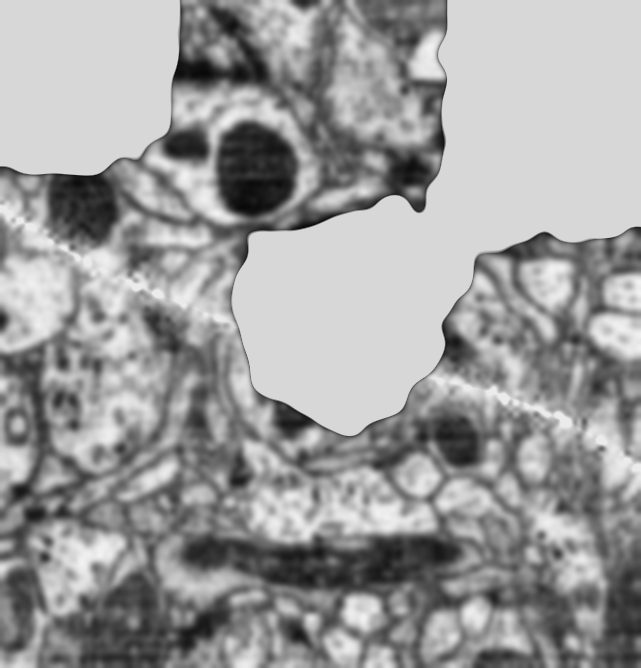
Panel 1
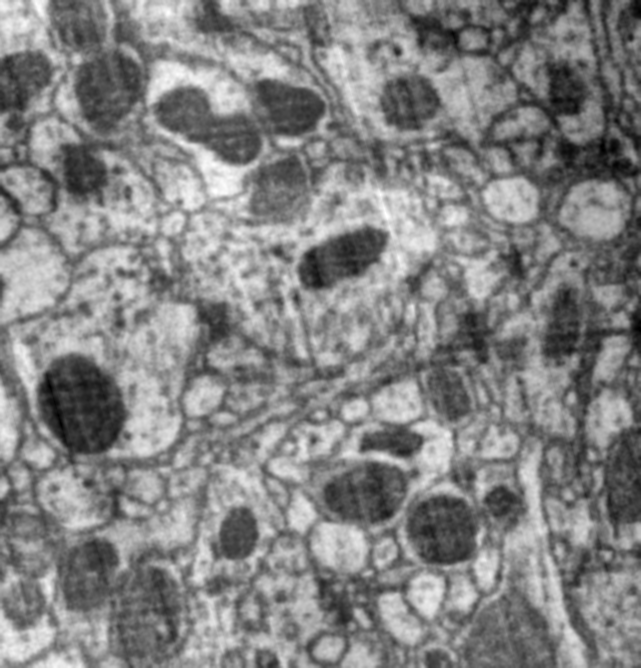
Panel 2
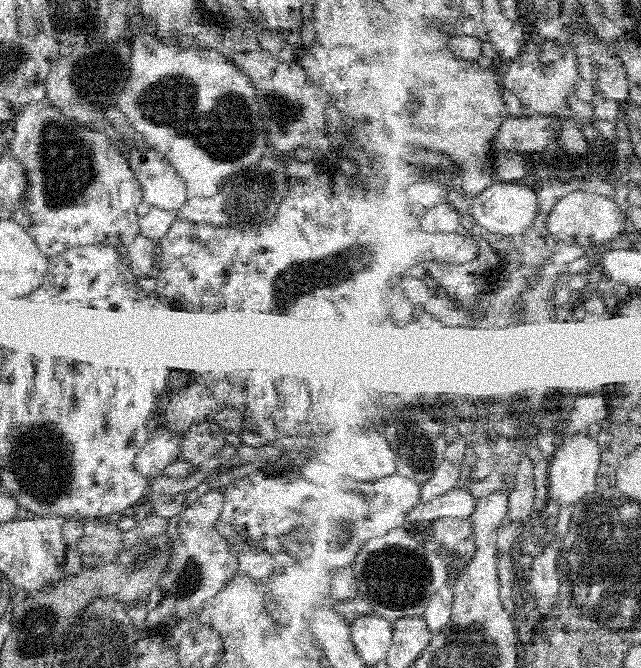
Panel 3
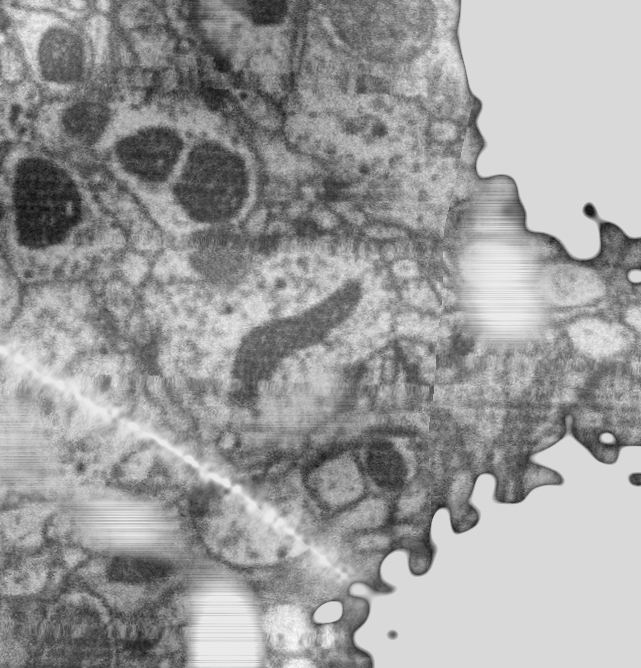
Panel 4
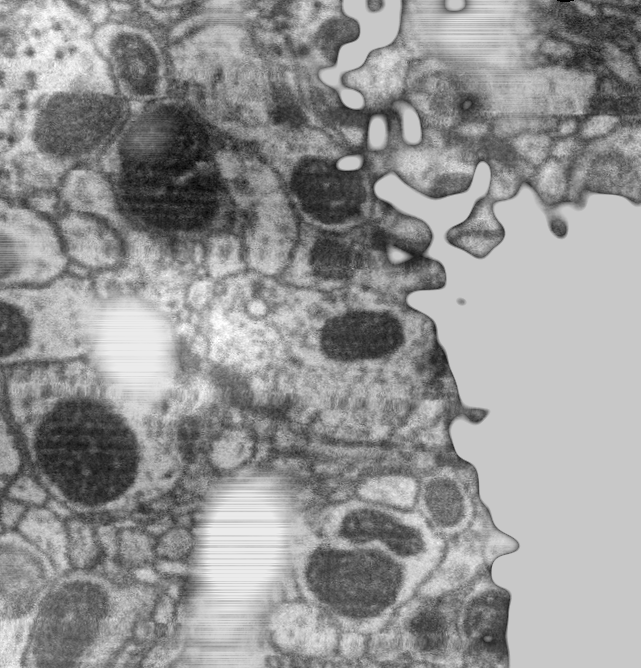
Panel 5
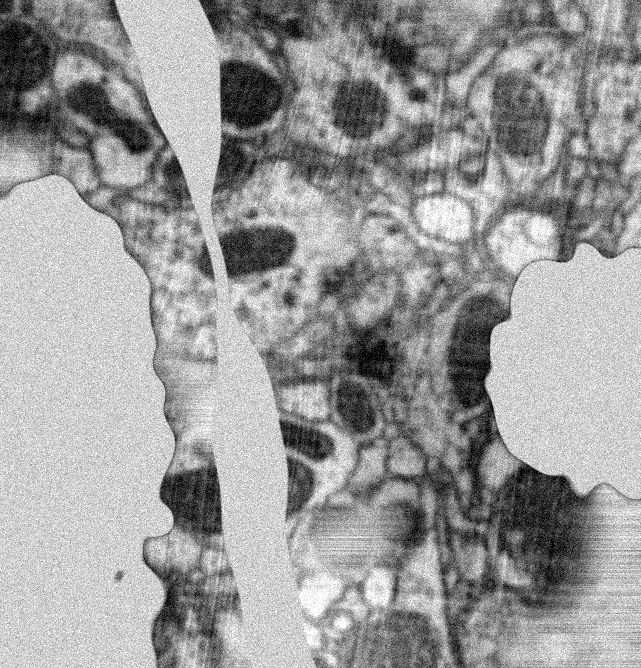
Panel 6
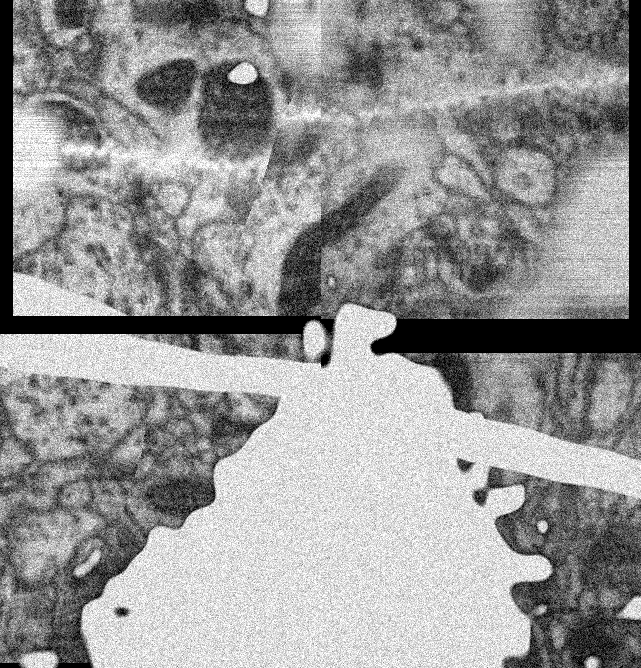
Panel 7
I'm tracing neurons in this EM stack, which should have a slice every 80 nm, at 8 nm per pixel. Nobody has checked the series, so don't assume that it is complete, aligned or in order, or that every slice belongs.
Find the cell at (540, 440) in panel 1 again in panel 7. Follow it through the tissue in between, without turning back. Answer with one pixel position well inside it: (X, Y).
(527, 405)

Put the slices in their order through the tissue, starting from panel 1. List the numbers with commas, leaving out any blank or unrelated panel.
1, 7, 4, 3, 2, 6, 5

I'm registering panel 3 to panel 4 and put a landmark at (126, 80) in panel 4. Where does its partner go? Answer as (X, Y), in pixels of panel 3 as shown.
(139, 24)

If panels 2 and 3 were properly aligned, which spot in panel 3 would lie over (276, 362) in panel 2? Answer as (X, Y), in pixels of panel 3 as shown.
(241, 417)

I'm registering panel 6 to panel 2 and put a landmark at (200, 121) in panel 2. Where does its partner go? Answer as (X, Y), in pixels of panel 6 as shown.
(97, 105)

